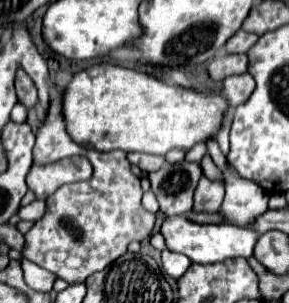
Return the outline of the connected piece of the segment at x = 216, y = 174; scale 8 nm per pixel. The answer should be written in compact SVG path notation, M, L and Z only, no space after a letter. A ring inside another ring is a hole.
M205 155L203 159L201 159L201 169L203 169L203 175L207 177L207 179L215 179L215 181L225 181L225 177L223 177L223 173L215 167L215 163L211 161L211 157L209 155Z

